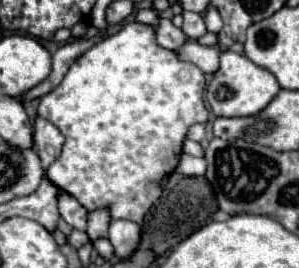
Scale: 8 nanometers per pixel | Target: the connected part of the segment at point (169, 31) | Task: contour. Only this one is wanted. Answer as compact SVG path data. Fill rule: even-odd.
M161 19L161 23L155 29L157 29L157 43L165 49L179 49L189 41L187 35L183 35L183 29L177 29L169 19Z

